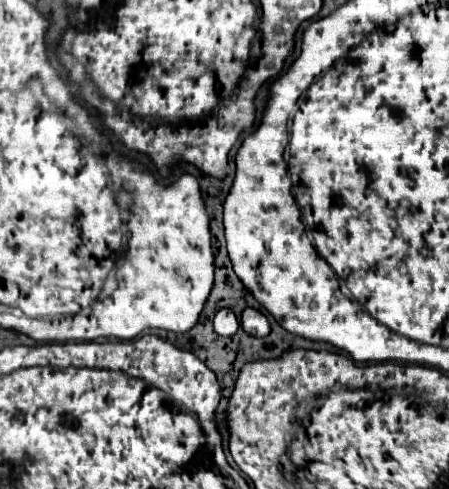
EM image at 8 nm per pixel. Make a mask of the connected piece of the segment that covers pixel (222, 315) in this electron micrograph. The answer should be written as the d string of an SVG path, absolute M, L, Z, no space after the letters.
M220 309L214 317L214 329L218 335L232 337L238 331L238 319L232 313L232 309Z

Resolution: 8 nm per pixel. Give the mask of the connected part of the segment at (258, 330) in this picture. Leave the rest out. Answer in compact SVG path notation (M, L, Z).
M248 307L242 313L242 329L254 337L264 337L270 333L270 323L258 309Z

